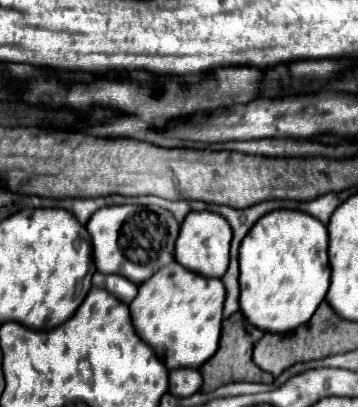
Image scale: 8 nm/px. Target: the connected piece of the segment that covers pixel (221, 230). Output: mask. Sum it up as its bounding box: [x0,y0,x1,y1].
[175,212,231,278]

